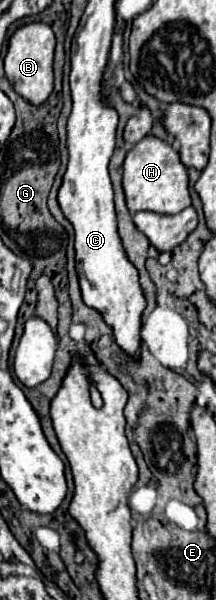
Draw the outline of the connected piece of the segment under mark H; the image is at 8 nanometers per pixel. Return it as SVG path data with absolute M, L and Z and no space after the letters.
M155 135L143 137L125 157L123 165L123 189L127 197L127 207L131 213L155 211L165 215L175 215L191 205L189 177L187 169L179 159L179 153Z

